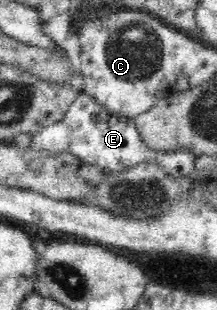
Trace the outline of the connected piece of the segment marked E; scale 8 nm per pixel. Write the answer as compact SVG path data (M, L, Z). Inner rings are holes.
M81 92L69 106L65 117L55 125L44 127L33 137L32 149L39 150L45 155L59 155L69 152L79 160L95 164L104 171L119 173L131 169L143 161L154 161L164 168L171 177L189 177L195 174L195 165L199 155L193 155L188 149L175 151L155 151L147 147L136 130L134 118L122 113L108 113L95 99Z

